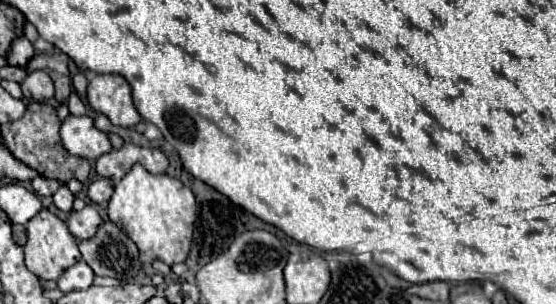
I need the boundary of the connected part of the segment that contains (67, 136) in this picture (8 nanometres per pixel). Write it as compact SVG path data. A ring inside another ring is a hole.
M70 115L62 123L60 135L62 135L62 145L70 155L78 155L84 159L98 159L100 155L112 151L108 135L96 129L92 117Z

